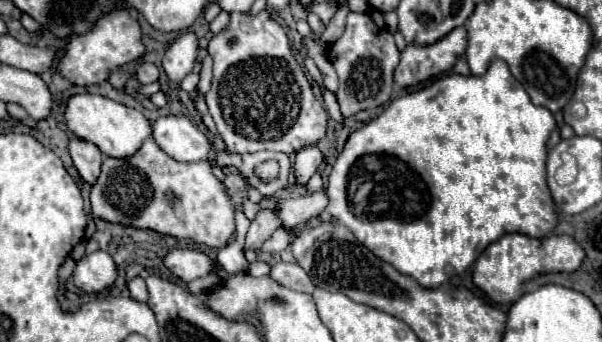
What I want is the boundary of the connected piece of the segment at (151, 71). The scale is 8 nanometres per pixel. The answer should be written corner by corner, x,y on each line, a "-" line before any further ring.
141,63
137,67
137,81
141,85
147,85
147,83
155,83
159,79
159,69
153,65
153,63

